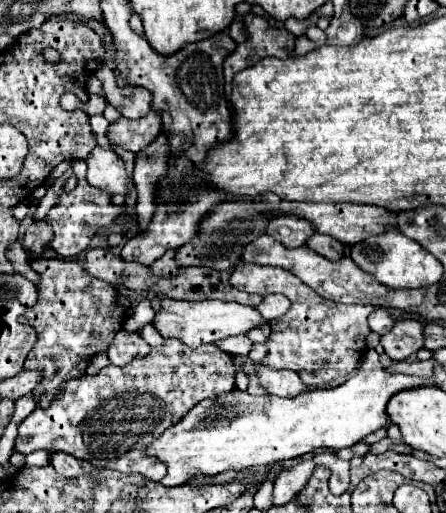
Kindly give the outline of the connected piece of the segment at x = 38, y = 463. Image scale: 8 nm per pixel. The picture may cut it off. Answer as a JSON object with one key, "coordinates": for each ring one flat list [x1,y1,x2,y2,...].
{"coordinates":[[33,451,27,455,27,467,43,467,49,465,49,453,47,451]]}

